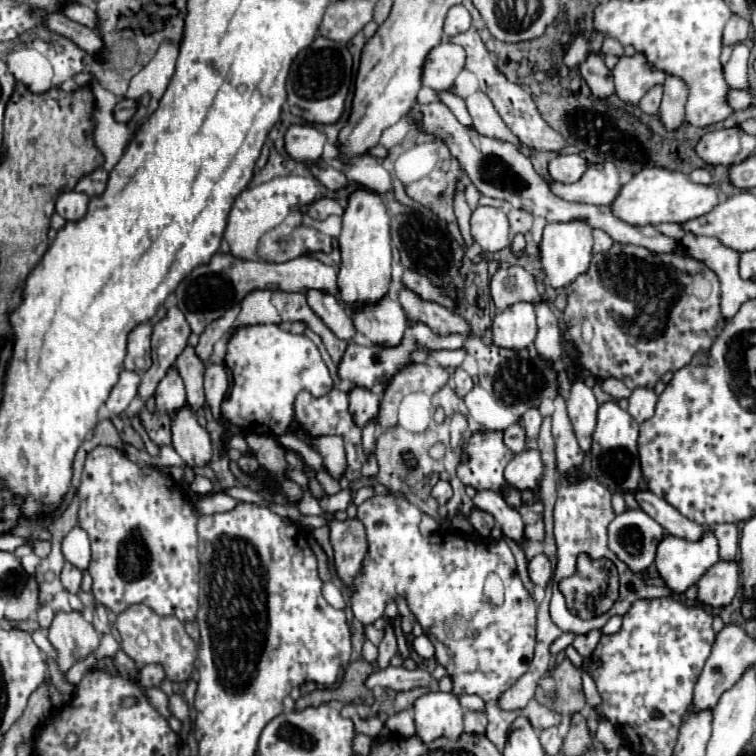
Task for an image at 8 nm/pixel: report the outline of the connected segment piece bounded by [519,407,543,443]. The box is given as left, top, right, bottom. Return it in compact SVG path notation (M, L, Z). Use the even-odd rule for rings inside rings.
M531 407L531 409L521 417L521 421L519 421L519 423L523 423L523 427L525 427L527 437L529 437L529 441L531 441L531 443L535 441L537 433L539 433L541 421L543 421L543 417L541 417L541 413L539 413L539 409L537 409L537 407Z

